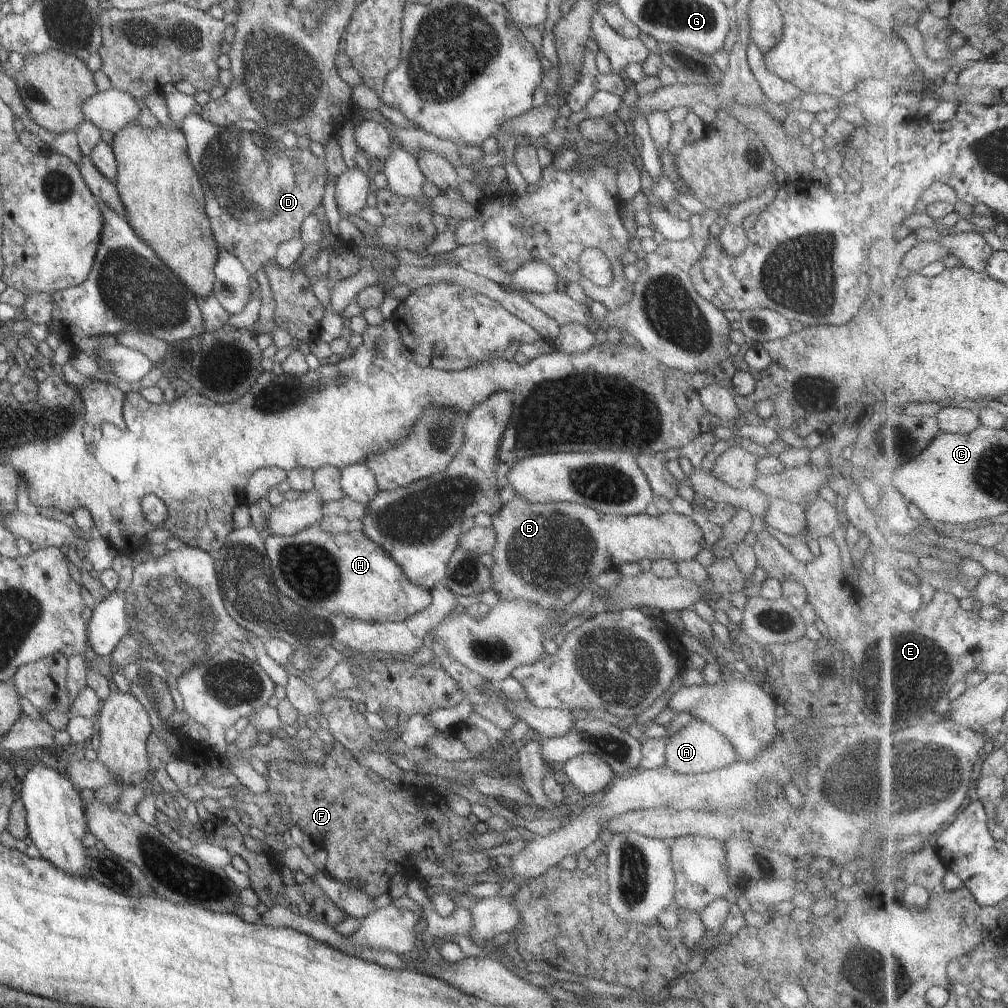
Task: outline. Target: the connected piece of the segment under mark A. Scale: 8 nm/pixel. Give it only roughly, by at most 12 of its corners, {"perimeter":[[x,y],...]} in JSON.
{"perimeter":[[692,718],[666,740],[663,765],[684,775],[716,771],[736,752]]}

